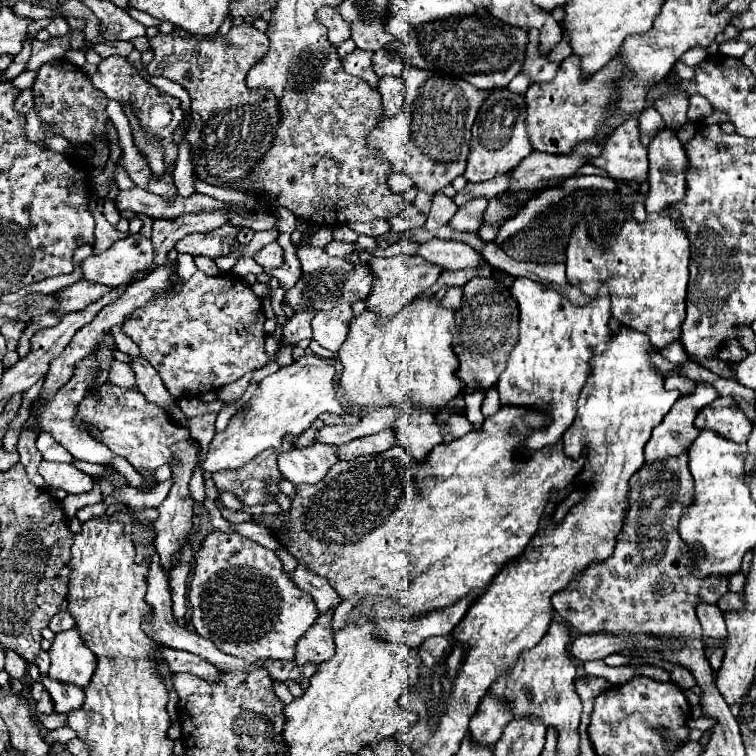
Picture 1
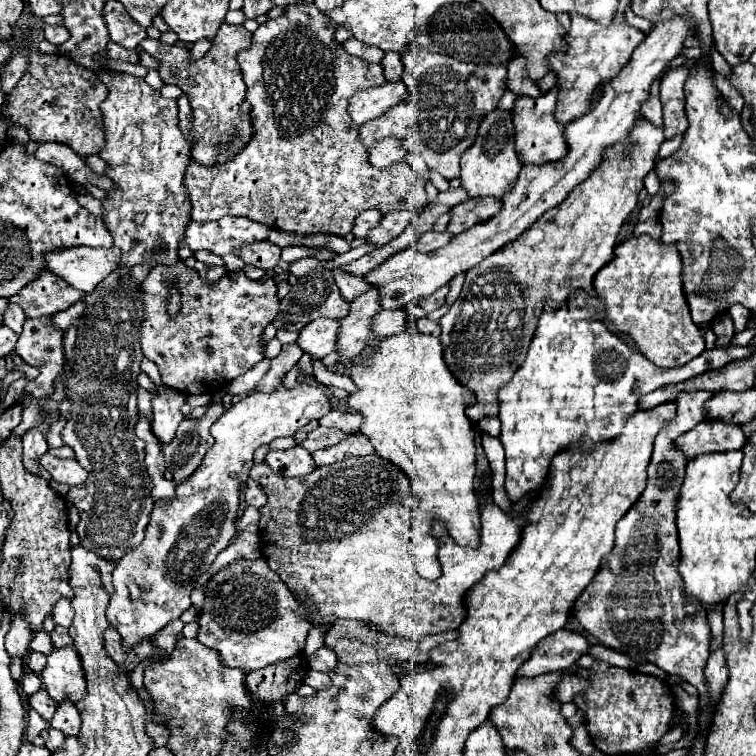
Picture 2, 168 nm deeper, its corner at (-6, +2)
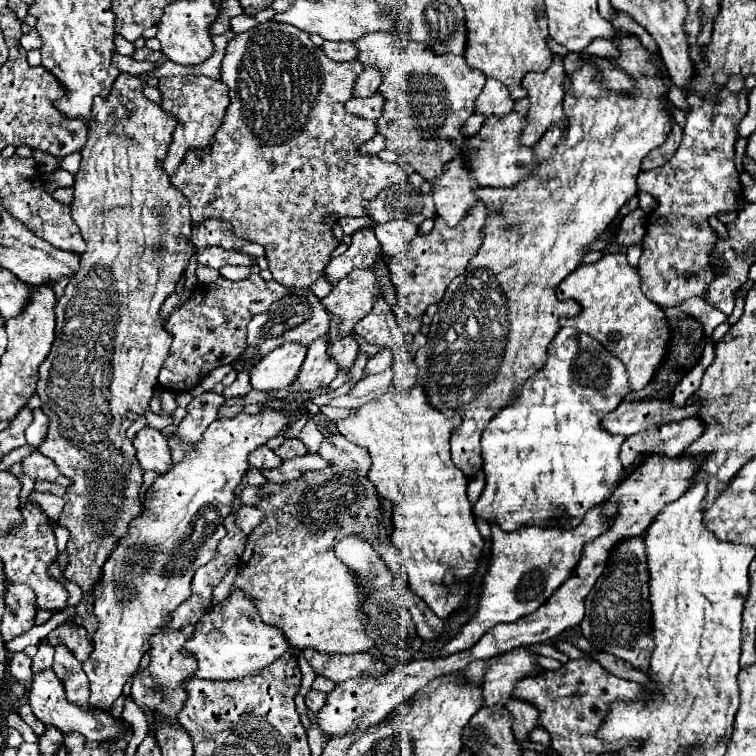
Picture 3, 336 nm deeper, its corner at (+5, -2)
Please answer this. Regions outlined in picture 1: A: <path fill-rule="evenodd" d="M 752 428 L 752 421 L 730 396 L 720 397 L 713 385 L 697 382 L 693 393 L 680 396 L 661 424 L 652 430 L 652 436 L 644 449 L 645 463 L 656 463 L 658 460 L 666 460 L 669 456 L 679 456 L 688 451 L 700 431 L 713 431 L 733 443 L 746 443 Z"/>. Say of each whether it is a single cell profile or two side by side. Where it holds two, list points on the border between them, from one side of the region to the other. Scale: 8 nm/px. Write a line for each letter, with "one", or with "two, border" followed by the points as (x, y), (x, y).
A: two, border (719, 397), (707, 403), (696, 414), (693, 425), (700, 430)

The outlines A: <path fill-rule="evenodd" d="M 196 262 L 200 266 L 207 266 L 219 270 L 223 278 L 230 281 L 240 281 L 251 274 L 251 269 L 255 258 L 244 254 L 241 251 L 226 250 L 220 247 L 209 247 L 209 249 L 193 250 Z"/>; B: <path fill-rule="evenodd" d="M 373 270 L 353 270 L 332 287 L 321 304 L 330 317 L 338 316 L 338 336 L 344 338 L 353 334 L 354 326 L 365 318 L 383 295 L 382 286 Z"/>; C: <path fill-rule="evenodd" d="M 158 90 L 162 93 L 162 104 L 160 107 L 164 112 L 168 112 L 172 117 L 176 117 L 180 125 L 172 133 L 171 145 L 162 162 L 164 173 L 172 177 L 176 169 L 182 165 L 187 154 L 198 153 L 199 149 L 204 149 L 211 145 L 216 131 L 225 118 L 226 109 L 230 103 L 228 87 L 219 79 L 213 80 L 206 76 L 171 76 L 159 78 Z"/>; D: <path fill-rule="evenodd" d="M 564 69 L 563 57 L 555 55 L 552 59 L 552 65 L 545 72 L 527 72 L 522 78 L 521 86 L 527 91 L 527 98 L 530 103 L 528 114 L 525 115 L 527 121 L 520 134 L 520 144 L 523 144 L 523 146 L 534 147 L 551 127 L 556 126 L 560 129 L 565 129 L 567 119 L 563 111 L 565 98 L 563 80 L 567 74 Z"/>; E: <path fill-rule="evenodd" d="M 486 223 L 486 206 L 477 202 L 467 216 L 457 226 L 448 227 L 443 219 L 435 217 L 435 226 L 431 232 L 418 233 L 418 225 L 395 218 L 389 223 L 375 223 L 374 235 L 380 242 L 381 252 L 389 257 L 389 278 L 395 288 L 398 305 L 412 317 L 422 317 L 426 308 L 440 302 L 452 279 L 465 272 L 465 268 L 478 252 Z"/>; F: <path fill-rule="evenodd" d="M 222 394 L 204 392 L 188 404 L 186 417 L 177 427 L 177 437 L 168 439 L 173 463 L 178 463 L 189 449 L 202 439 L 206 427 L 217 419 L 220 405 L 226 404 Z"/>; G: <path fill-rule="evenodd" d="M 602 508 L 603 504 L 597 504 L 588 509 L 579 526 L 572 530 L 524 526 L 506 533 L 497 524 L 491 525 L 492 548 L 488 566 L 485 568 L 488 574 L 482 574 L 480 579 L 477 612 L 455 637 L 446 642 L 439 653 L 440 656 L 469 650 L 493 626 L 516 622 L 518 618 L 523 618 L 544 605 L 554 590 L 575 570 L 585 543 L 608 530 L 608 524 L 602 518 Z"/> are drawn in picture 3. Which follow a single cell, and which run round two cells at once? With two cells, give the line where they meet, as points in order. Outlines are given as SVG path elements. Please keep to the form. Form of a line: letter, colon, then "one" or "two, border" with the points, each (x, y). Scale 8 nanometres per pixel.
A: two, border (250, 267), (226, 264), (218, 269)
B: one
C: one
D: one
E: two, border (418, 234), (409, 242), (409, 246), (406, 249), (388, 256)
F: one
G: one

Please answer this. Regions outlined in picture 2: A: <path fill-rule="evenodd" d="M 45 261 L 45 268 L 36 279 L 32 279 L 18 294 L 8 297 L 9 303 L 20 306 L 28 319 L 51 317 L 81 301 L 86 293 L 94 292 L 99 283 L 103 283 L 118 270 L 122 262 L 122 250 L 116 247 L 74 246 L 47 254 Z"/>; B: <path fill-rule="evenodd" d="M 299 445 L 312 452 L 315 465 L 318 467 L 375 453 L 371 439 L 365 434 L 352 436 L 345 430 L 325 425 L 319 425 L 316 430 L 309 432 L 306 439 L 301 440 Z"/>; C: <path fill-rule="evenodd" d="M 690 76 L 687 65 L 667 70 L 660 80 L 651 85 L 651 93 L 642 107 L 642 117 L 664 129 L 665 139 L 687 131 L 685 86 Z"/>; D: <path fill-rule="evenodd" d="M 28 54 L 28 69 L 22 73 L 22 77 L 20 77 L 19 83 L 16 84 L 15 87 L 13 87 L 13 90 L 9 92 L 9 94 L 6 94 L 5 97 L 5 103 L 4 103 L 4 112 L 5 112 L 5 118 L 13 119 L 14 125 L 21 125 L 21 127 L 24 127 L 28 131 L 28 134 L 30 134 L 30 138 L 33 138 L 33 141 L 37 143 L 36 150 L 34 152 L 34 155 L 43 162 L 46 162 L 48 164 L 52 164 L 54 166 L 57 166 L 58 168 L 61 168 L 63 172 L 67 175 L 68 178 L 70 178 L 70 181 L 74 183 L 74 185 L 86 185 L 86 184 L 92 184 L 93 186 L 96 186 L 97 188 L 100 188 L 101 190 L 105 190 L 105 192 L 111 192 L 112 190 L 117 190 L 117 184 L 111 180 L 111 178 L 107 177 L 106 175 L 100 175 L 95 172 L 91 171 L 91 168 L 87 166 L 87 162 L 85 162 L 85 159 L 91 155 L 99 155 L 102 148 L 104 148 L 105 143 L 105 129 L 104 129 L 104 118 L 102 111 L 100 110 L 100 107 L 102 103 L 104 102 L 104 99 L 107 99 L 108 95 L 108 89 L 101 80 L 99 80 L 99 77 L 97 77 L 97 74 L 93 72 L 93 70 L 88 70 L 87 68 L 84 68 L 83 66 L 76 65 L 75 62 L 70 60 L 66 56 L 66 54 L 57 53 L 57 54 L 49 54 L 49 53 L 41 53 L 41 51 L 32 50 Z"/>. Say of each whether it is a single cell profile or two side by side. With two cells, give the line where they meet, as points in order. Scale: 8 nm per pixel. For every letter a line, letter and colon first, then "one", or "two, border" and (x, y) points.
A: two, border (44, 268), (65, 281), (85, 293)
B: two, border (351, 437), (328, 447), (316, 449), (312, 453)
C: two, border (660, 80), (658, 93), (662, 111), (662, 127)
D: two, border (37, 143), (42, 141), (62, 142), (71, 147), (84, 159)

